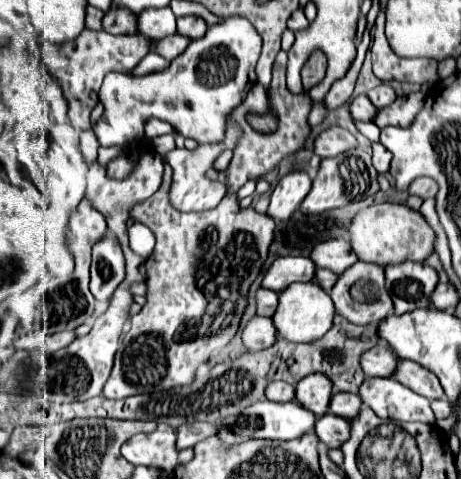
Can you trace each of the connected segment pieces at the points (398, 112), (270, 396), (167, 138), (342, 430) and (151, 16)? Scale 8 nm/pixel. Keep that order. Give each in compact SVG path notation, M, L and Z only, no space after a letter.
M416 93L398 97L392 105L378 109L372 123L376 123L380 129L384 129L388 125L390 127L408 127L412 123L412 119L416 117L416 113L422 109L422 105L424 105L424 101L416 99Z
M272 381L266 385L264 395L268 401L292 401L294 385L288 385L284 381Z
M166 134L162 135L162 137L156 137L152 142L154 150L161 156L166 155L166 153L176 148L175 134Z
M326 413L316 421L316 435L328 449L340 447L340 443L348 439L348 421Z
M168 7L144 9L136 17L136 27L138 27L138 33L156 41L176 33L176 17L172 15L172 11L168 11Z

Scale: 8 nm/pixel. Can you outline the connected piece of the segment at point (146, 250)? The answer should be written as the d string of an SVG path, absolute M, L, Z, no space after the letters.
M134 223L128 225L128 239L130 239L130 249L140 255L140 257L148 257L154 249L154 239L152 239L152 231L148 231L148 227L144 227L142 223Z

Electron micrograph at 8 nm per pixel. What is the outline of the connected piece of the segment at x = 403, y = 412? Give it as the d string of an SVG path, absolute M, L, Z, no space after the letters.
M372 377L364 379L360 385L360 399L368 405L378 417L390 417L400 423L404 421L420 421L432 425L434 413L430 409L430 401L392 377Z

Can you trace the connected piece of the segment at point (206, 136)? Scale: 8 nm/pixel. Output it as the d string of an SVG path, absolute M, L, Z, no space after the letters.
M228 17L208 27L204 37L194 39L186 47L186 51L180 53L174 61L170 61L170 65L162 71L154 71L144 77L130 77L122 73L106 75L102 89L100 89L100 103L104 105L104 113L94 127L94 133L100 145L102 147L112 147L112 145L136 147L138 141L142 139L146 121L152 117L170 123L176 129L176 133L180 133L182 137L194 139L198 145L224 141L226 115L244 101L246 91L254 83L254 77L256 77L254 67L260 57L260 45L262 45L262 39L246 17Z

